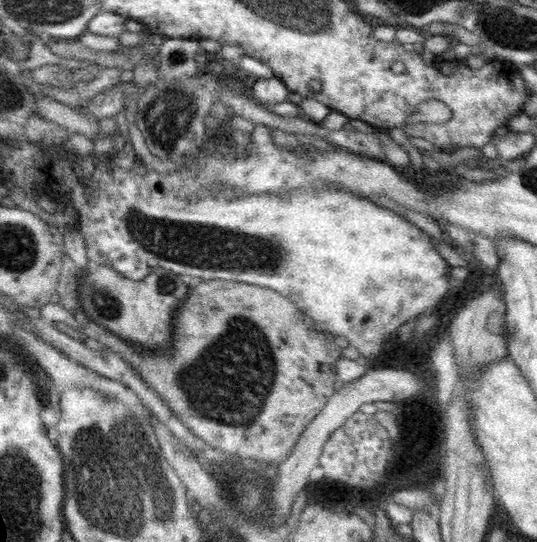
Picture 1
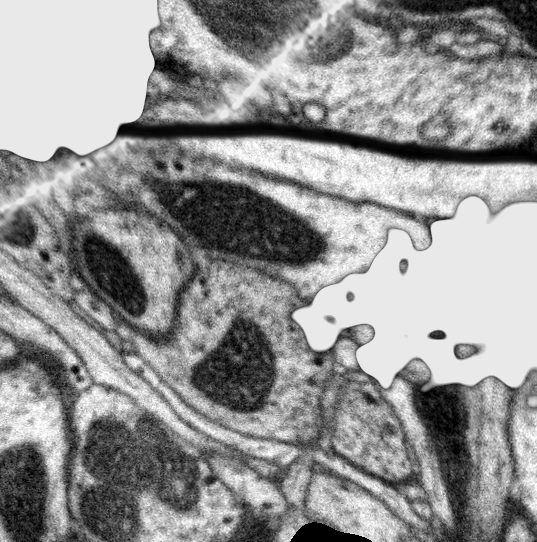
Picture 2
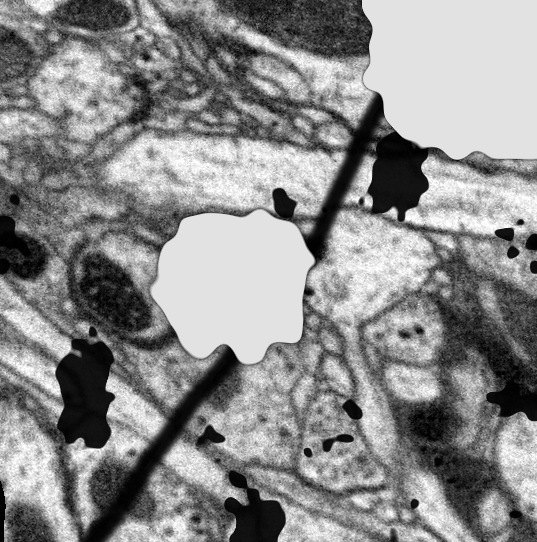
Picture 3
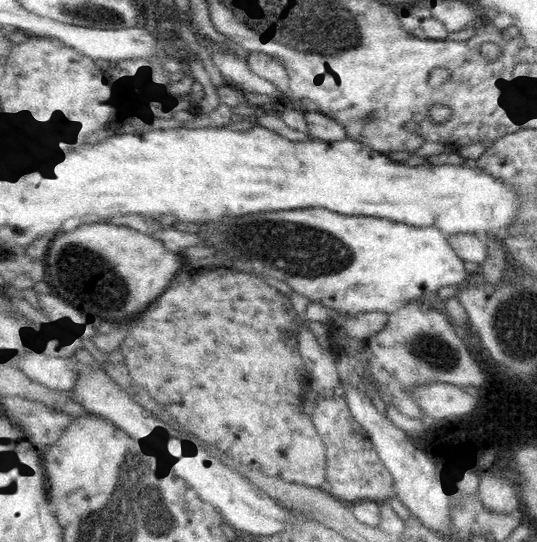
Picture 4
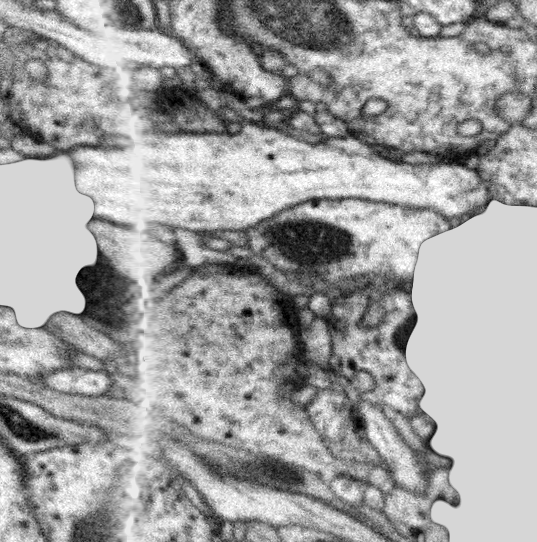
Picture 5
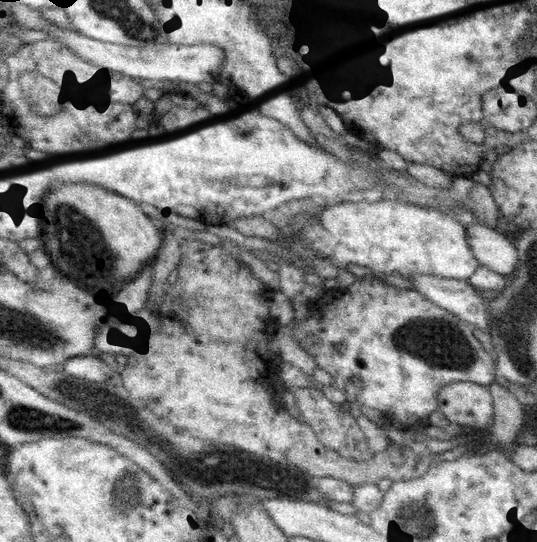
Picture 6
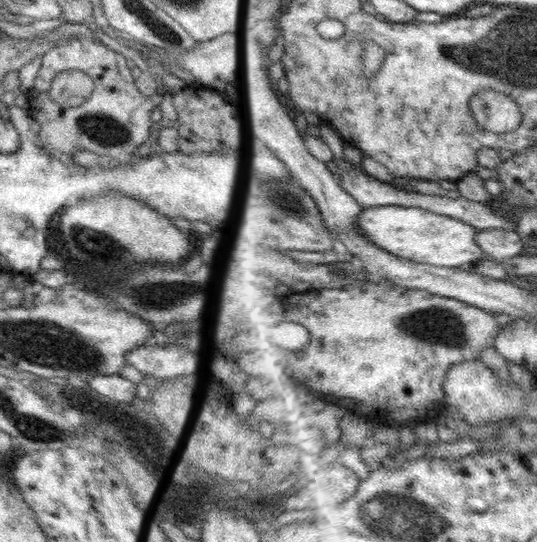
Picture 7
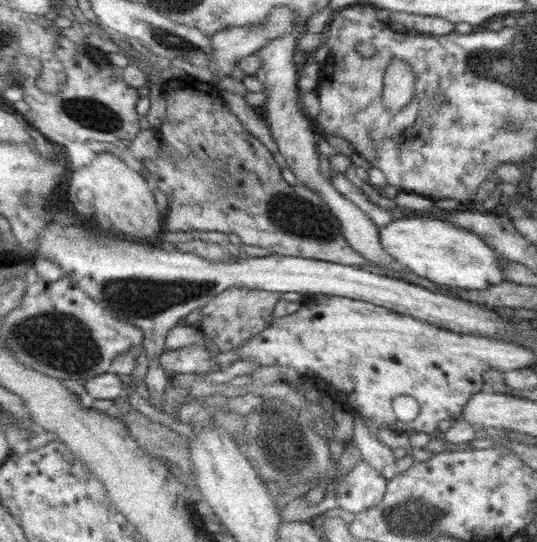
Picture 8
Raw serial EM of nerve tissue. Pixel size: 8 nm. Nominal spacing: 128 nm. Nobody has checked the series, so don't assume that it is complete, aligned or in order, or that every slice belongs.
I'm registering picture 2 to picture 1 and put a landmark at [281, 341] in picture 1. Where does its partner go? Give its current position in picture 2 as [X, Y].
[277, 325]

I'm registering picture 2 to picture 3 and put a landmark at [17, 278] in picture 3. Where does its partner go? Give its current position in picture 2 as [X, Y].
[9, 244]

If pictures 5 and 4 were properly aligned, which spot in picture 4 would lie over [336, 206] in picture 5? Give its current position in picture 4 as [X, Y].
[339, 219]

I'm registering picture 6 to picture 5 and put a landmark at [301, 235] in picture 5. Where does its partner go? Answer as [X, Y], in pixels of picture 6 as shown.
[296, 235]

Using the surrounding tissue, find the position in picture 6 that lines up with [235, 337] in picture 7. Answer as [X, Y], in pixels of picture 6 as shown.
[252, 333]

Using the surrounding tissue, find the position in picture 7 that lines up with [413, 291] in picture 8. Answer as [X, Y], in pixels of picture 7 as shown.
[404, 274]

